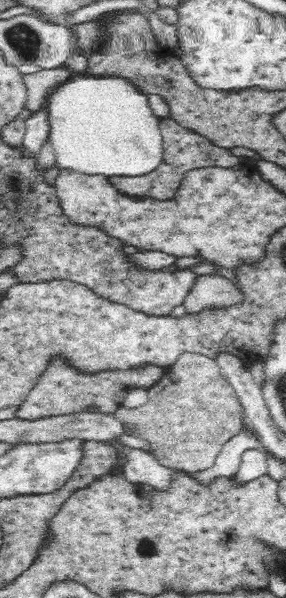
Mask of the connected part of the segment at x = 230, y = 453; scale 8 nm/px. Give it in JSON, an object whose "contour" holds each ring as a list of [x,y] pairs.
{"contour":[[[238,433],[224,444],[222,452],[218,454],[218,458],[210,468],[198,472],[190,472],[184,469],[176,469],[175,471],[181,476],[193,480],[202,488],[212,488],[214,482],[218,482],[220,478],[231,478],[238,472],[241,456],[249,448],[262,450],[262,445],[258,444],[257,440],[249,434]]]}

